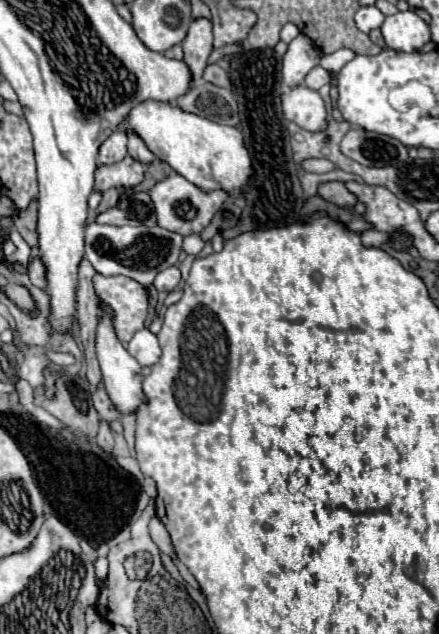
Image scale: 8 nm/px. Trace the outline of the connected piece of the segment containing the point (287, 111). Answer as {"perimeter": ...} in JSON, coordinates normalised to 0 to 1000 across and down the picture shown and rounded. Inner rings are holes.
{"perimeter":[[[692,132],[651,142],[642,151],[642,174],[647,183],[679,196],[688,205],[743,208],[747,202],[747,180],[729,148],[697,139]]]}

